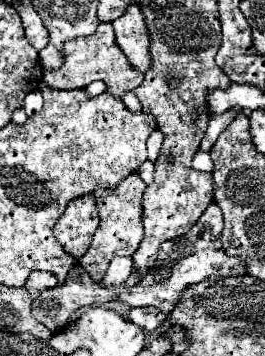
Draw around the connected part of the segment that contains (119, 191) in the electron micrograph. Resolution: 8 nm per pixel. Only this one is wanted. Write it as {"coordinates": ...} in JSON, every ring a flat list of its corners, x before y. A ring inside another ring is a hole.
{"coordinates":[[137,173,127,175,117,187,113,187,113,191,105,189,105,187,97,187,97,191,93,191,101,223,93,235,93,243,91,243,89,251,79,259,79,263,91,275,91,279,95,283,103,281,103,277,107,273,107,265,115,255,133,255,133,251,137,251,137,247,143,239,143,227,141,227,143,191,145,191,145,183]]}

